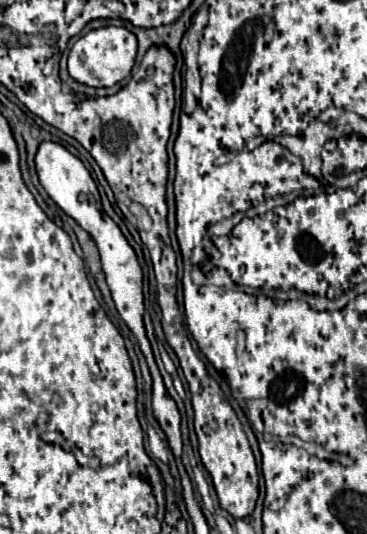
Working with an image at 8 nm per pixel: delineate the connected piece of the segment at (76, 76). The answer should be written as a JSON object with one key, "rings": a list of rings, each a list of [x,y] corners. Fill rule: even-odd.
{"rings":[[[107,26],[107,28],[99,28],[99,30],[91,30],[89,34],[81,36],[67,58],[67,68],[73,80],[99,88],[99,86],[113,86],[119,80],[127,78],[133,64],[135,64],[135,54],[137,54],[137,40],[135,36],[125,30],[125,28],[117,28],[117,26]]]}

